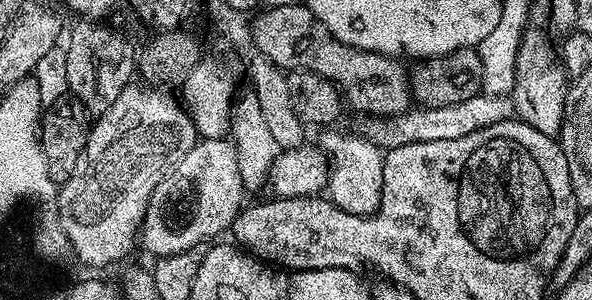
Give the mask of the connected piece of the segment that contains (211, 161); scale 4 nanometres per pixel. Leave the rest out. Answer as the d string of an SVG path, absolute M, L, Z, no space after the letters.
M223 138L221 140L203 140L199 139L197 144L194 144L192 146L192 150L188 150L188 154L184 154L184 158L180 158L180 162L176 165L174 165L173 168L171 168L170 173L166 175L165 178L163 178L160 183L156 186L156 190L152 190L152 198L148 202L148 206L146 207L146 213L144 214L144 218L142 219L142 226L140 229L140 248L143 248L144 251L146 252L151 252L152 255L154 255L154 258L161 258L164 256L171 256L172 254L178 254L180 252L187 252L189 248L197 248L199 246L205 245L207 242L213 241L215 238L213 236L218 236L221 234L222 231L229 229L231 225L233 225L234 219L237 218L238 213L242 211L244 207L244 199L242 200L242 192L244 193L244 185L242 182L242 170L241 168L238 167L238 152L235 150L233 143L229 139Z

